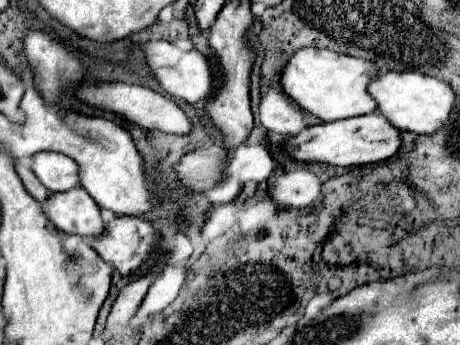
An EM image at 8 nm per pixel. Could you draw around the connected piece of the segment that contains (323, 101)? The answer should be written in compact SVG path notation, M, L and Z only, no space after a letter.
M300 48L286 62L280 74L280 86L302 110L322 122L334 122L376 110L376 102L366 92L366 86L376 72L378 68L362 58L352 58L322 48Z

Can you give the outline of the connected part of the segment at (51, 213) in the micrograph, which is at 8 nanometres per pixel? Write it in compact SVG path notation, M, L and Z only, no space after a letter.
M76 186L68 192L50 194L42 202L42 210L56 228L68 234L94 238L104 232L100 208L82 186Z

